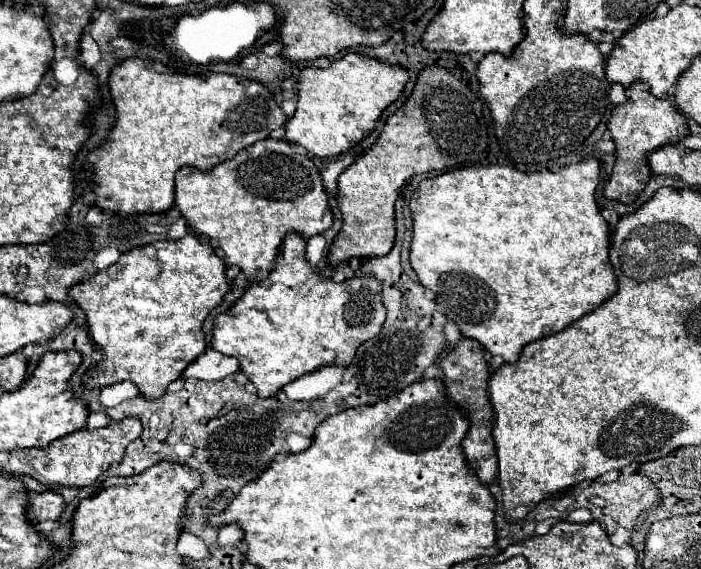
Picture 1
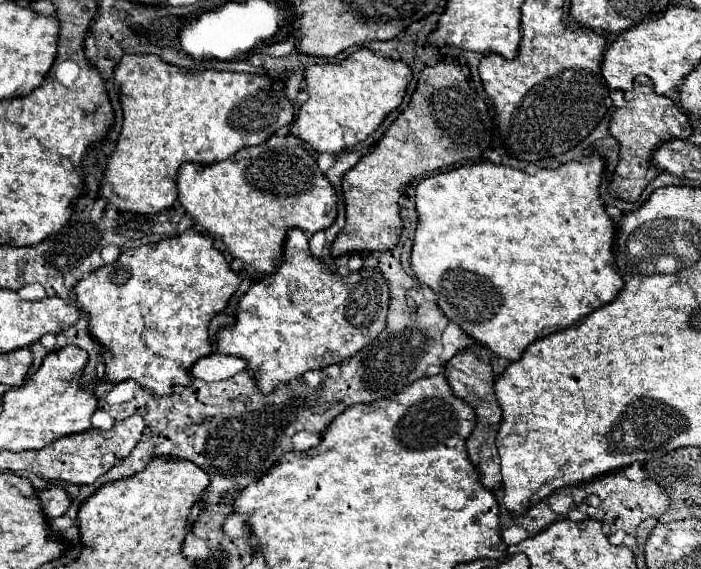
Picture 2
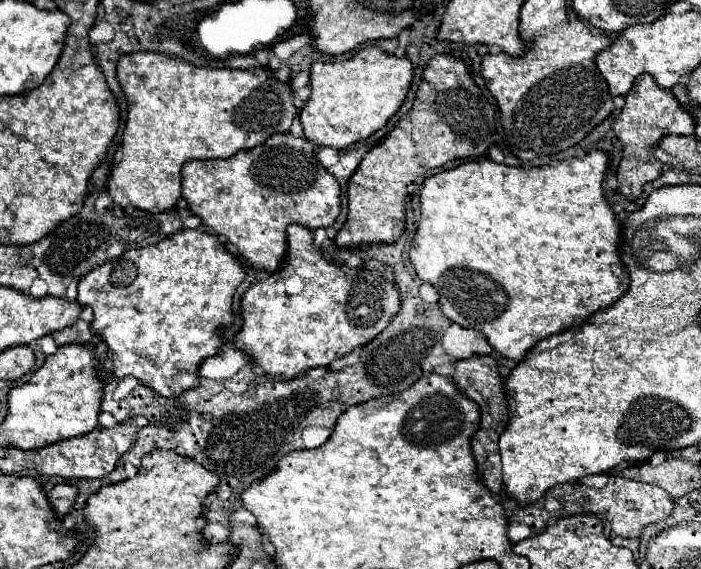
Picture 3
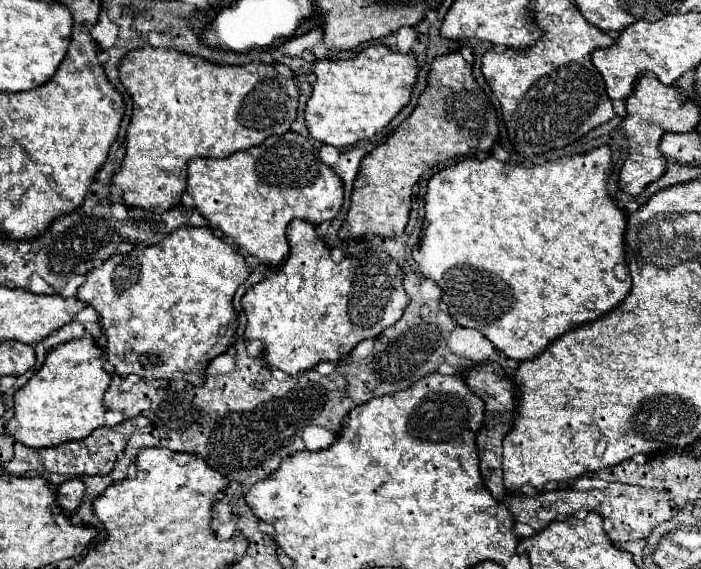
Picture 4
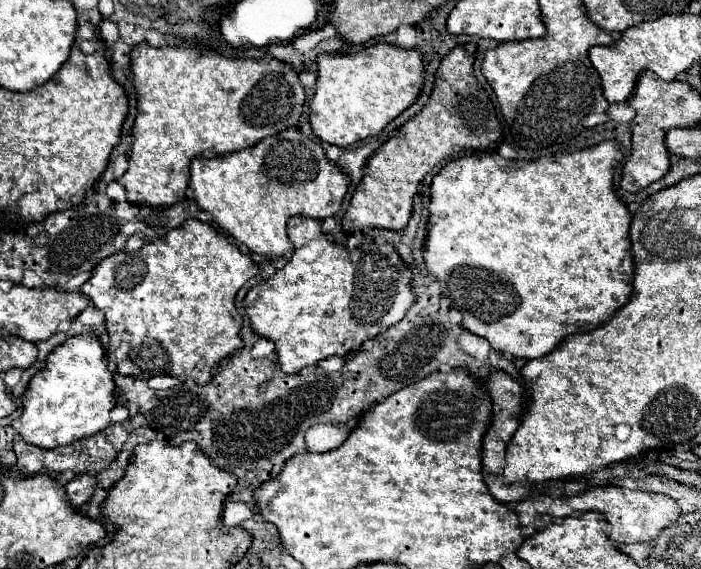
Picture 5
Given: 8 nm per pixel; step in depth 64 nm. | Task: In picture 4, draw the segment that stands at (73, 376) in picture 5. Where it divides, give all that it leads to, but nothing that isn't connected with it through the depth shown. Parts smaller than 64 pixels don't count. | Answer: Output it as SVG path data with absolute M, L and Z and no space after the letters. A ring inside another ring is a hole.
M90 336L52 348L44 366L16 392L16 414L6 424L6 432L26 446L52 448L64 442L82 440L96 428L104 426L104 392L110 386L110 374L102 366L102 350Z

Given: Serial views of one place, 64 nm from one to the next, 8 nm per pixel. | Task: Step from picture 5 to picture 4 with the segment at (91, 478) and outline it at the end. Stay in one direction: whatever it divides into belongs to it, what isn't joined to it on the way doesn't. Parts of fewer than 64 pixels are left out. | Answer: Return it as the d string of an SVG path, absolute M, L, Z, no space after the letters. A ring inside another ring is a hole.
M72 478L72 480L66 480L64 484L60 484L58 502L64 508L64 512L68 512L68 514L76 512L78 506L82 504L84 492L86 492L86 486L80 478Z

